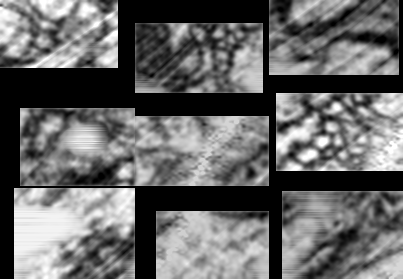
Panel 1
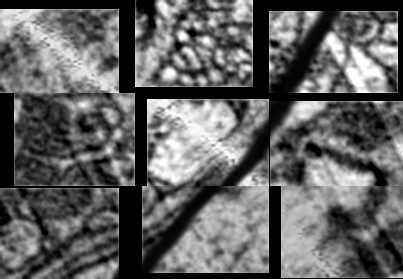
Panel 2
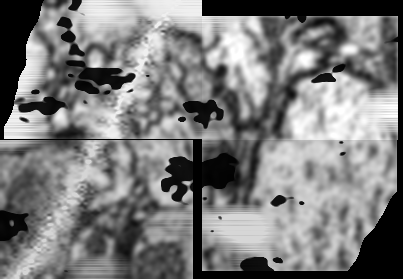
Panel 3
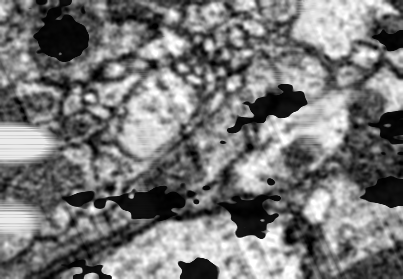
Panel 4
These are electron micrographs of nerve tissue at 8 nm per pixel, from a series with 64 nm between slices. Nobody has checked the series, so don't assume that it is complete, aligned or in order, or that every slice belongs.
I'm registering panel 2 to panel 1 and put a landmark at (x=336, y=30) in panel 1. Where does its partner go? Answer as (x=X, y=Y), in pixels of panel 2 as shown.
(x=303, y=125)

